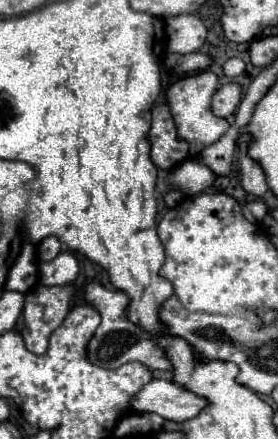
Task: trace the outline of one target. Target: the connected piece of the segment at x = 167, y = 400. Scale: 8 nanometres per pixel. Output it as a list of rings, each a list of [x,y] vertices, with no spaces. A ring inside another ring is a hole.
[[[152,379],[140,389],[130,405],[136,413],[156,413],[168,421],[184,423],[200,415],[208,401],[174,381]]]

